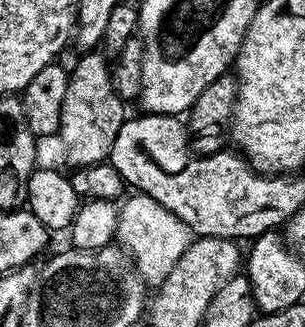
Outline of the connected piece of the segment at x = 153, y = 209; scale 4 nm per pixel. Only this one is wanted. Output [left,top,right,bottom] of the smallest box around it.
[117,192,193,287]

